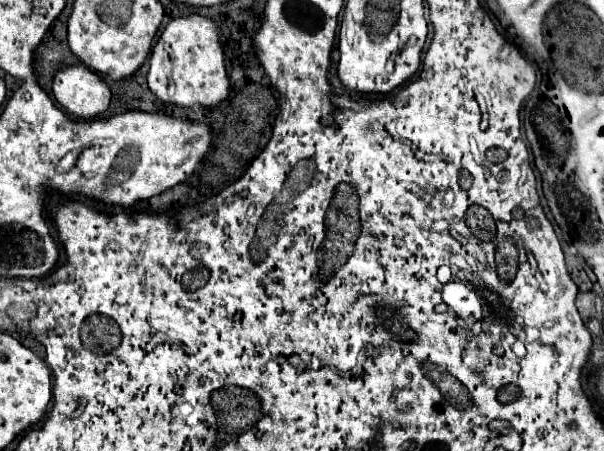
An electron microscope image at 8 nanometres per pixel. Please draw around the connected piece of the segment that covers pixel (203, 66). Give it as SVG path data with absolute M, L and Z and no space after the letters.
M188 14L180 16L180 20L172 20L162 32L150 56L148 88L152 94L164 104L178 104L182 108L192 108L196 104L214 108L226 100L226 88L230 88L230 81L218 38L220 36L214 22L198 14Z

